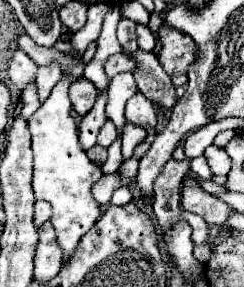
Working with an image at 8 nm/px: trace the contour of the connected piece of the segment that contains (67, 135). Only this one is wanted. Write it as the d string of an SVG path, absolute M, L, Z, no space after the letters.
M63 73L63 79L53 87L49 99L37 109L29 119L29 131L33 137L33 189L35 199L45 199L53 207L51 223L57 231L57 241L63 249L65 263L75 251L83 233L87 233L95 221L101 217L101 207L93 199L91 187L103 175L99 165L91 163L85 149L79 143L77 123L71 117L69 85L83 77L73 77Z

